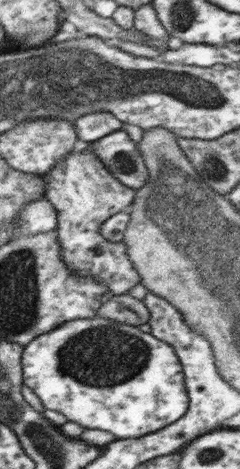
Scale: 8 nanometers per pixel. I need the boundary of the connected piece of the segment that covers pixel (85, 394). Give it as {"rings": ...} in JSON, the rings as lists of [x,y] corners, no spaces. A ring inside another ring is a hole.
{"rings":[[[108,318],[74,319],[58,331],[40,335],[25,346],[25,382],[40,397],[45,409],[59,411],[67,421],[85,429],[110,431],[117,439],[142,437],[178,421],[188,411],[188,391],[184,387],[182,365],[172,346],[137,326]]]}

